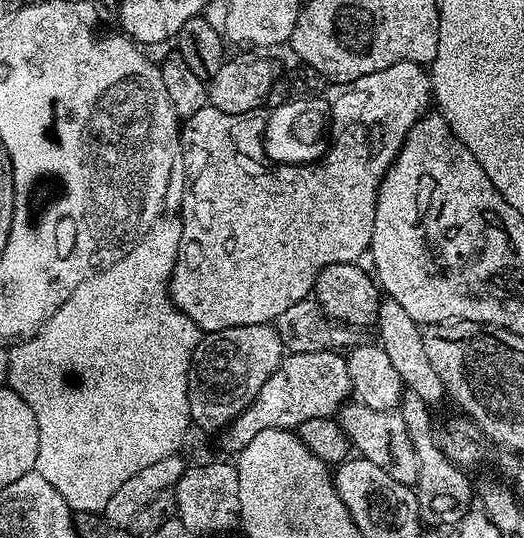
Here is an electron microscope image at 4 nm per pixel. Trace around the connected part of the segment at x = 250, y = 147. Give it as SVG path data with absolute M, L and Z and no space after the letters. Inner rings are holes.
M399 61L395 65L387 65L387 69L379 69L379 73L367 73L367 77L359 77L350 83L333 83L327 91L327 102L331 108L331 138L325 154L315 163L272 163L265 155L263 119L257 113L247 115L223 113L207 105L199 109L199 113L195 113L190 119L184 120L181 129L181 148L185 166L185 191L181 195L179 204L181 244L173 266L173 276L169 279L169 298L173 300L173 306L180 307L184 315L191 317L191 321L195 321L202 332L208 333L256 323L272 324L279 317L279 313L283 313L283 309L295 305L295 301L310 298L317 275L324 267L336 263L357 263L360 255L369 251L375 217L375 201L381 178L387 173L387 169L392 167L393 159L404 145L407 133L417 124L418 119L430 110L429 76L422 64ZM248 223L298 223L298 233L305 236L302 239L217 239L220 235L239 234L241 227L247 226Z

